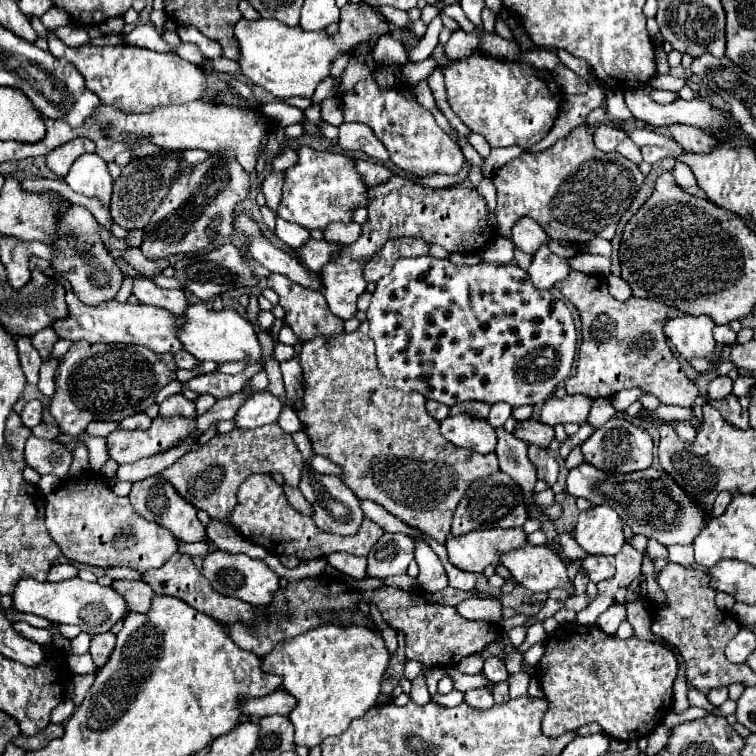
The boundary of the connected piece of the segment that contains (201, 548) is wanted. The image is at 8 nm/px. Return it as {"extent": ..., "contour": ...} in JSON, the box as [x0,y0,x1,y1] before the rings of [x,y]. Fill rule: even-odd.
{"extent":[178,542,209,556],"contour":[[[180,542],[178,545],[178,551],[182,554],[187,554],[190,556],[206,555],[208,553],[209,545],[204,542],[196,543],[184,543]]]}

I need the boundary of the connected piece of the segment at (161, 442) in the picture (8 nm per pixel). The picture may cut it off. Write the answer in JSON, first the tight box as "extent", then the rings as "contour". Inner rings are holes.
{"extent":[106,417,194,463],"contour":[[[156,417],[148,431],[120,429],[110,433],[106,437],[108,457],[114,459],[116,463],[132,463],[180,443],[182,439],[190,437],[192,431],[194,431],[194,419]]]}

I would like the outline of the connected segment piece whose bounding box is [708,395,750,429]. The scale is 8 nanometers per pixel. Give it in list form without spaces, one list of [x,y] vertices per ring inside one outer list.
[[[736,395],[724,397],[722,401],[710,399],[708,403],[714,405],[714,407],[722,413],[722,417],[724,417],[728,423],[732,423],[734,427],[738,427],[738,429],[750,429],[750,423],[748,423],[748,409],[740,407]]]

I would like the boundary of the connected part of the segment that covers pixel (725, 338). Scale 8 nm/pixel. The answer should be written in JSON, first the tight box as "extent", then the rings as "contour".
{"extent":[714,325,736,345],"contour":[[[716,325],[714,327],[714,339],[720,345],[732,345],[736,341],[736,333],[728,325]]]}

